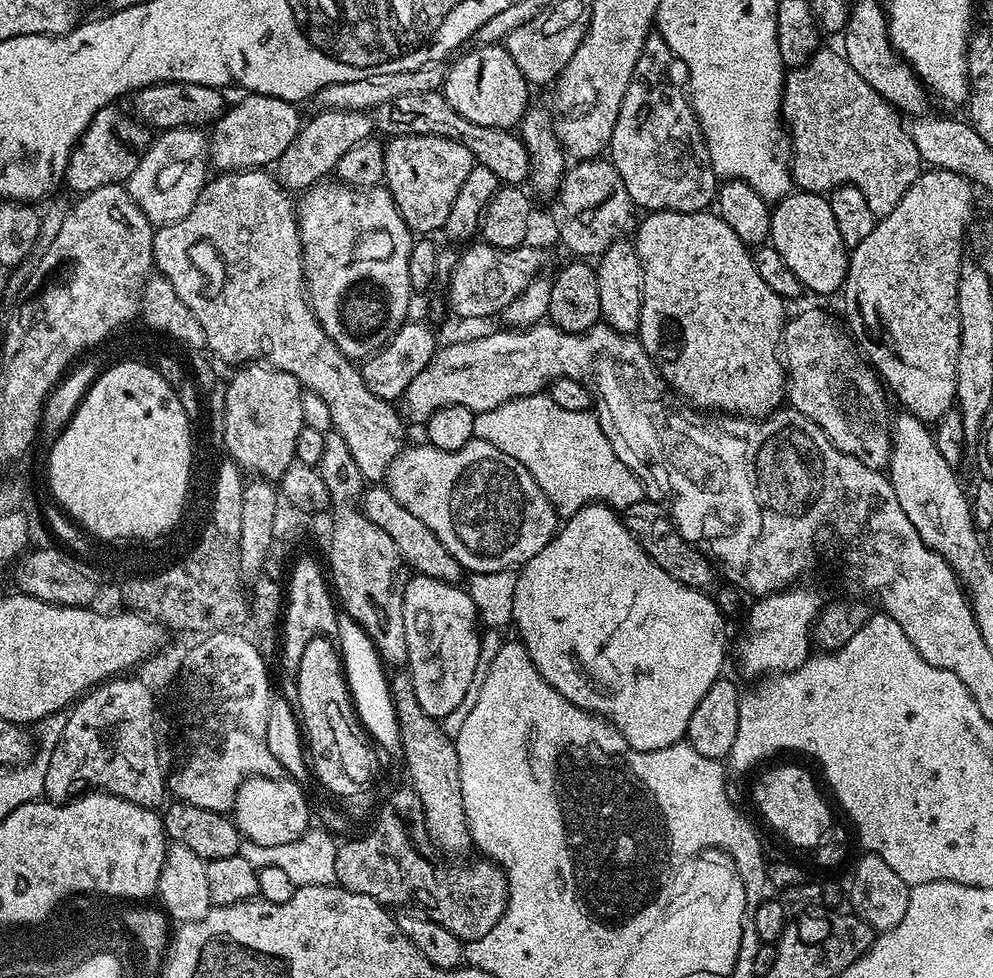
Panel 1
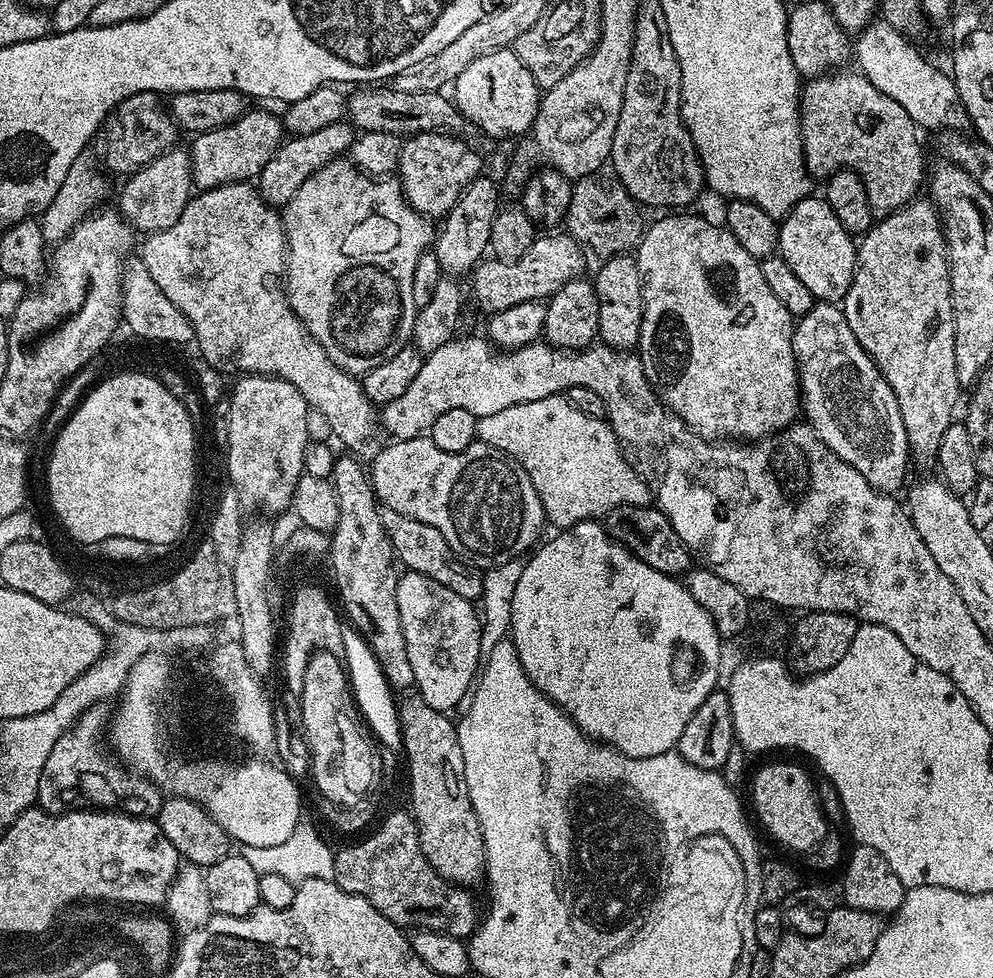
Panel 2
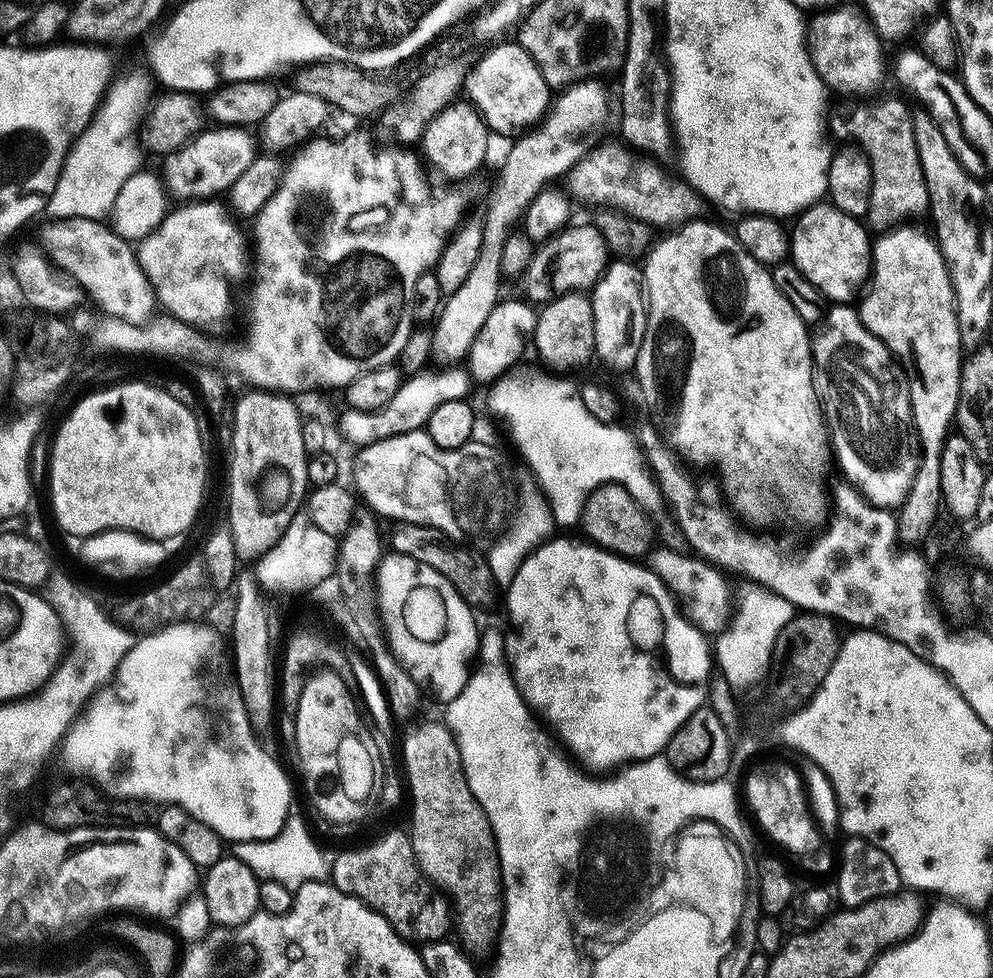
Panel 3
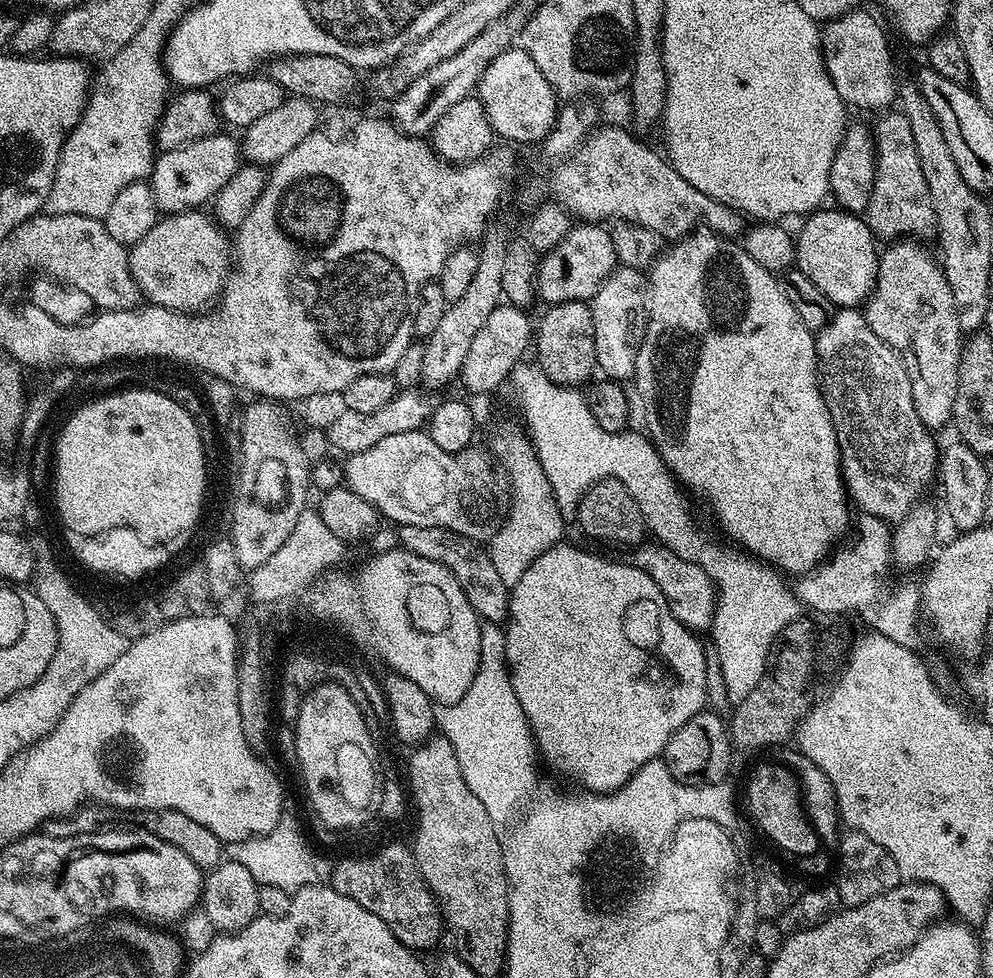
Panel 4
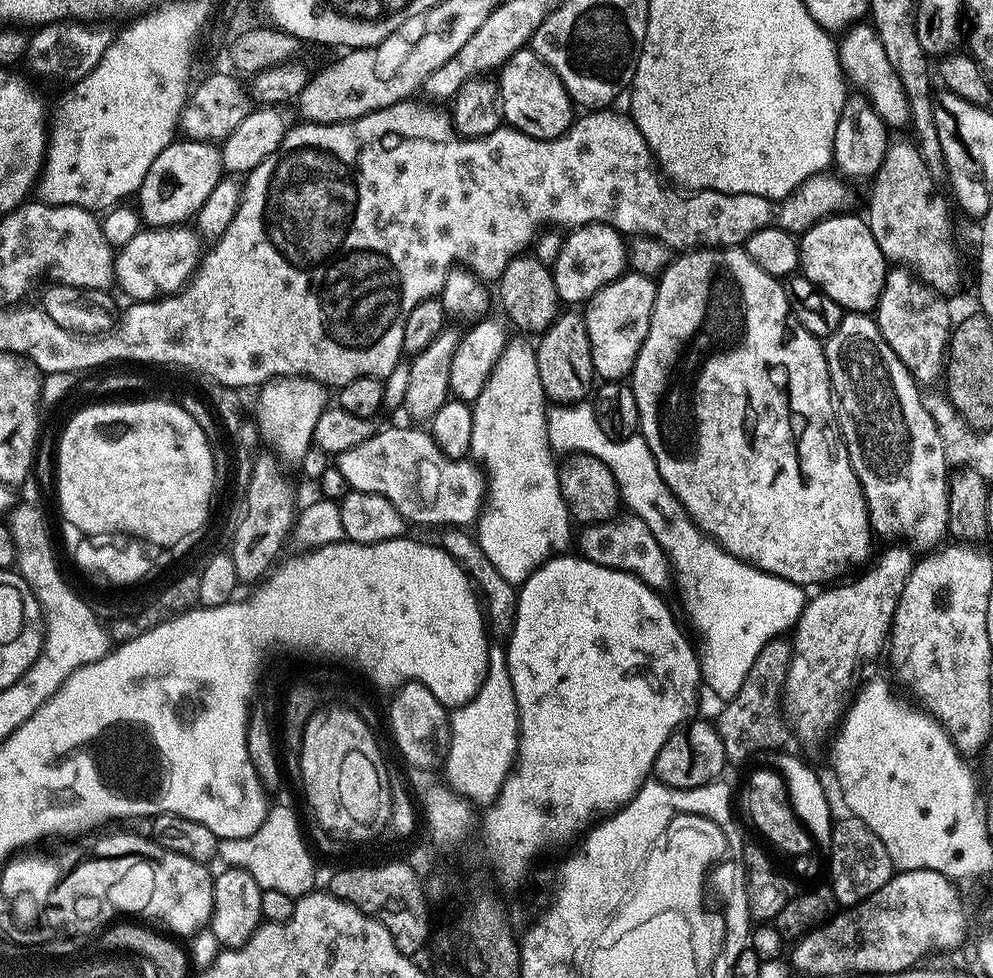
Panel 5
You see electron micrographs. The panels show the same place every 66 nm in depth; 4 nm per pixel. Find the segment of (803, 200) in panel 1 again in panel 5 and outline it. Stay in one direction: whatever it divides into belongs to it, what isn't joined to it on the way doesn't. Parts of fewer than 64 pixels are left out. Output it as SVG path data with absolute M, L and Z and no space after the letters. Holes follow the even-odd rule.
M848 215L828 216L803 232L799 237L799 271L810 278L810 282L814 282L822 294L830 294L840 308L868 314L880 301L890 264L884 259L882 250L878 250L878 242L874 242L874 234L870 234L867 219L860 217L859 220L856 216Z

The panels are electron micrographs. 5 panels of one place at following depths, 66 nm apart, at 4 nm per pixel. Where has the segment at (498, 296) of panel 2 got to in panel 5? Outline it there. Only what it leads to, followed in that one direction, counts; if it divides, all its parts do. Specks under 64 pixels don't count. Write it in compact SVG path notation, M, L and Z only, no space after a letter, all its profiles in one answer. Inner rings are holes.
M581 224L565 235L562 254L551 265L556 292L565 305L583 305L598 290L623 276L627 263L626 240L621 233L608 224Z

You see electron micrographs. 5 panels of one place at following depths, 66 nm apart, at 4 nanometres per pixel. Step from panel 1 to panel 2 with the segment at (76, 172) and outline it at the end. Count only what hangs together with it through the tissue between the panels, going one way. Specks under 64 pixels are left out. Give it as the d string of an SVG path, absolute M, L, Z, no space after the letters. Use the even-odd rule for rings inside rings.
M139 92L123 100L103 122L103 136L105 164L103 167L109 173L117 172L120 178L143 168L162 153L172 151L178 144L176 140L178 129L172 120L172 113L168 111L165 101L155 92Z

